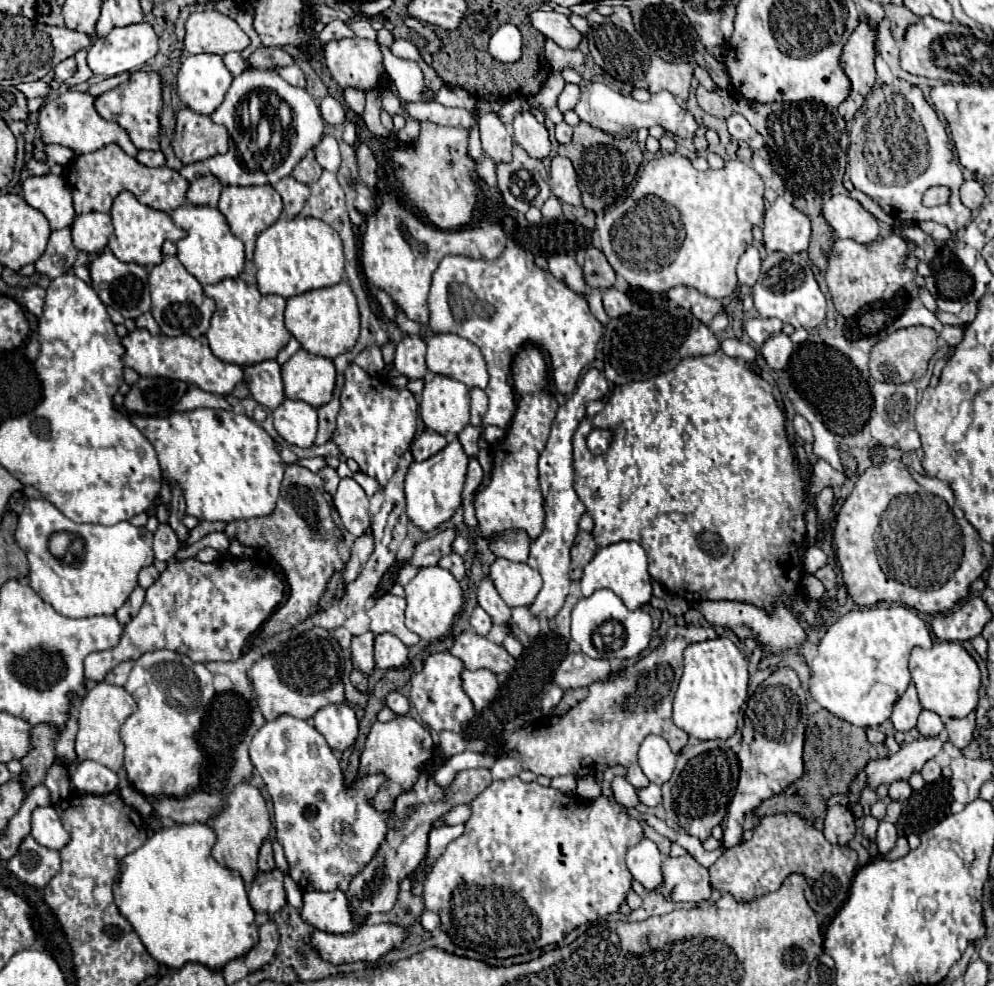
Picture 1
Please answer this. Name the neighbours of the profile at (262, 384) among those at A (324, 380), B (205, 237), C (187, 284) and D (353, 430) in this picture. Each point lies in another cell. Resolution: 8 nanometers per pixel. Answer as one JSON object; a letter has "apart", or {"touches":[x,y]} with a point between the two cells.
{"A":{"touches":[282,382]},"B":"apart","C":"apart","D":"apart"}

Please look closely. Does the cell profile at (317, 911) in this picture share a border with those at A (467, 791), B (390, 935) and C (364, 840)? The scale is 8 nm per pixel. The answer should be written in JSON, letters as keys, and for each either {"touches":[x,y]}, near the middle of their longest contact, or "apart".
{"A":{"touches":[350,910]},"B":{"touches":[339,933]},"C":{"touches":[324,891]}}

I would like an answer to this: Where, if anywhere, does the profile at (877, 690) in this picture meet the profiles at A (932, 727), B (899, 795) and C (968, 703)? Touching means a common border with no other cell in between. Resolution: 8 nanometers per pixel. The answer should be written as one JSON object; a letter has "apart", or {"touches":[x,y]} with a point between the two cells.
{"A":"apart","B":"apart","C":{"touches":[909,657]}}

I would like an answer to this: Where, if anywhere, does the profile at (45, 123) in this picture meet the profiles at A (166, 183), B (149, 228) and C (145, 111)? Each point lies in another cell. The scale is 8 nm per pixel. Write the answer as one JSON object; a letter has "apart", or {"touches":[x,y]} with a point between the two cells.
{"A":{"touches":[105,145]},"B":"apart","C":{"touches":[116,123]}}

